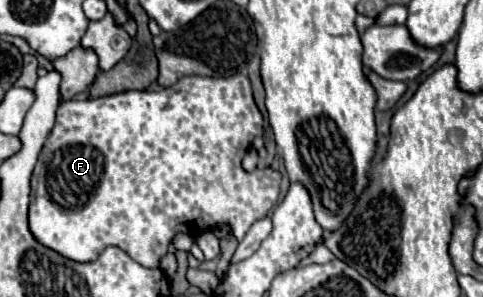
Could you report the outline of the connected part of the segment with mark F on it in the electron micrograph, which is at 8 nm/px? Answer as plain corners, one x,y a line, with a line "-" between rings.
233,74
229,78
203,78
203,76
183,76
177,84
163,88
159,92
147,92
147,90
129,90
119,94
109,94
101,98
89,98
89,100
69,100
61,102
57,110
57,122
43,144
43,150
39,154
39,160
33,170
31,178
31,204
29,204
29,228
33,236
47,248
63,254
65,258
77,260
77,262
91,262
95,260
107,246
119,246
125,250
135,262
147,268
157,268
161,258
167,254
169,244
177,234
203,234
207,230
215,230
217,226
225,224
231,228
233,236
241,240
249,226
271,212
273,204
279,200
279,186
281,186
281,174
269,166
263,166
259,170
247,172
241,166
241,160
255,140
255,136
261,136
263,130
263,116
259,108
253,102
251,94
251,82
245,74

